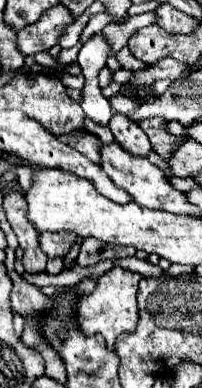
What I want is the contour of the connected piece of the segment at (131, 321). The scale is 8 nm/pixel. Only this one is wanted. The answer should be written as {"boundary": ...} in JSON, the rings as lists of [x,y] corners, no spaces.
{"boundary":[[[113,266],[109,272],[99,276],[95,290],[91,294],[85,294],[83,298],[77,298],[75,302],[75,320],[79,324],[79,330],[85,336],[101,334],[107,342],[107,348],[113,350],[115,338],[119,334],[131,334],[137,326],[139,312],[137,312],[135,294],[137,294],[139,280],[141,280],[141,274],[121,268],[121,266]]]}

